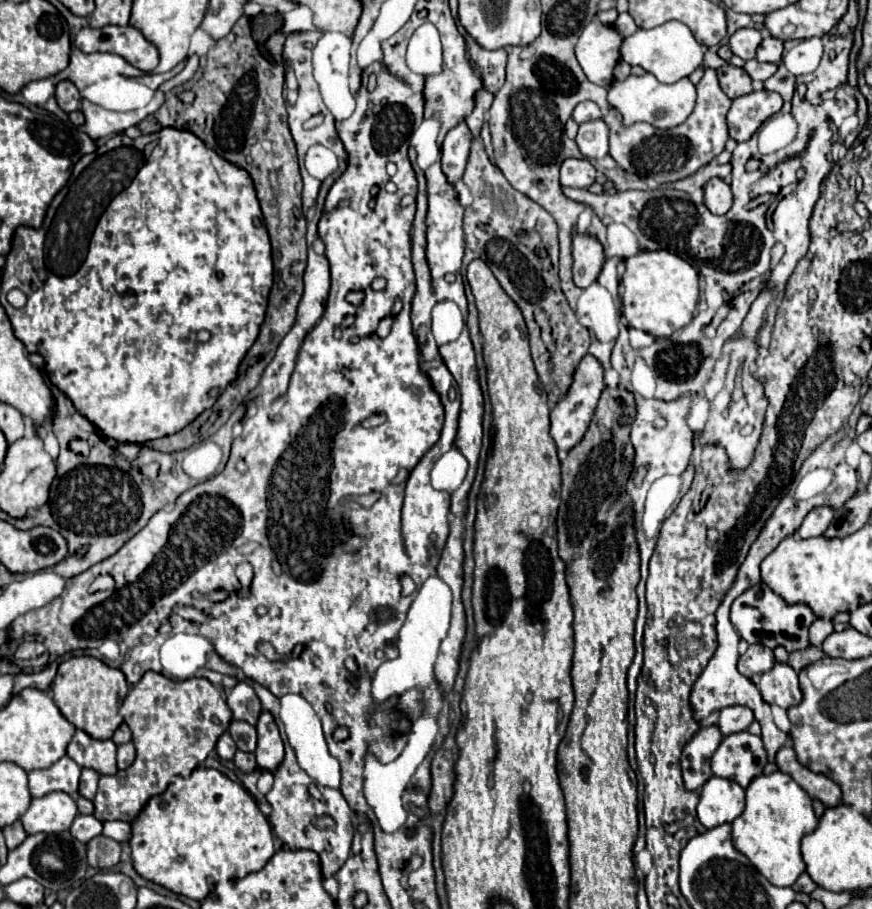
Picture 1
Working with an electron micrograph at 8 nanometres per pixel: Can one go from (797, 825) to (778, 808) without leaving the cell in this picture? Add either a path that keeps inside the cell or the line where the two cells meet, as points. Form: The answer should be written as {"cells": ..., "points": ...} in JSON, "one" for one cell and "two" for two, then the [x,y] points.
{"cells":"one","points":[[790,810]]}

